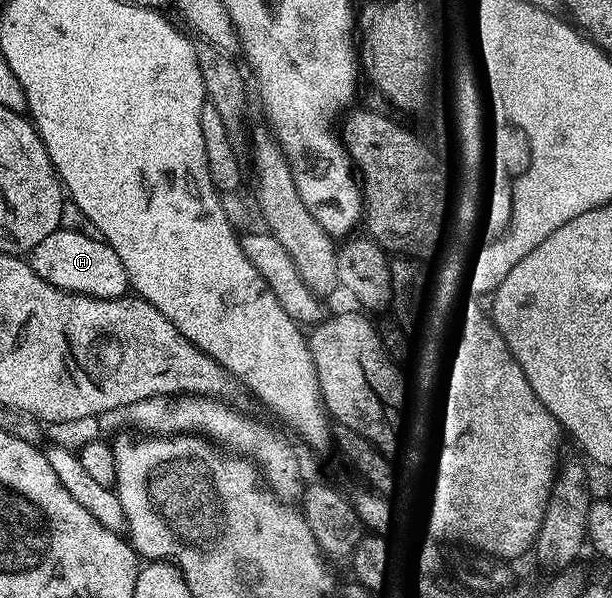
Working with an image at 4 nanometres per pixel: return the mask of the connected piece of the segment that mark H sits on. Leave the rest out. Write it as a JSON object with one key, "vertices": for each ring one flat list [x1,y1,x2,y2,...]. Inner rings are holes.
{"vertices":[[59,228,47,236,47,240,39,240,35,248,28,255,27,261,40,278,47,280,47,284,55,284,55,288,69,290,73,294,89,294,93,298,124,298,130,289,129,278,125,275,121,261,110,246,100,237,92,233,80,234,77,230]]}

